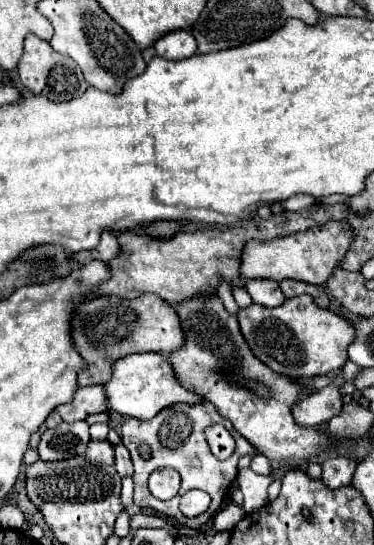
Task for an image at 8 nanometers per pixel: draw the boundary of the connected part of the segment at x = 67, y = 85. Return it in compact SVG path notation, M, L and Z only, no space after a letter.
M37 36L25 38L25 50L23 50L23 56L19 60L17 72L19 72L21 84L25 88L29 88L33 94L43 94L43 96L47 96L49 100L55 100L55 102L71 100L75 96L81 96L87 90L87 82L85 82L81 70L77 68L77 64L71 58L55 52L49 46L49 42L43 42Z

